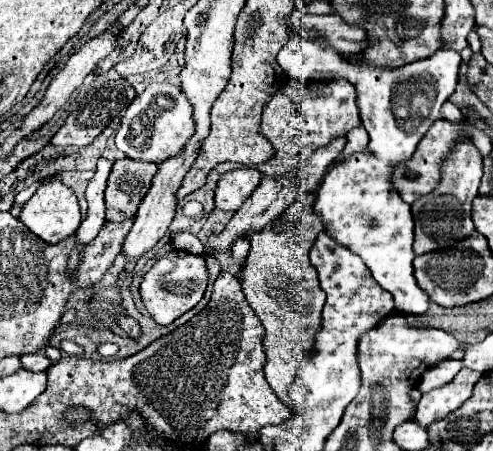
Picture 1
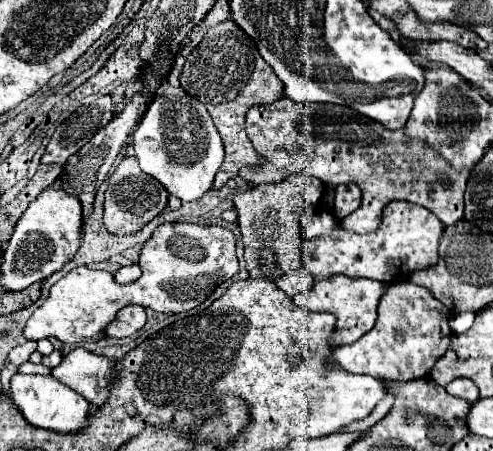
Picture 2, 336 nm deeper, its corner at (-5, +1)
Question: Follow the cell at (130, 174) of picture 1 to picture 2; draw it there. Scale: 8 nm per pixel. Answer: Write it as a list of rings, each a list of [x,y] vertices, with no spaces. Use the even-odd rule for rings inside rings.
[[[123,158],[123,162],[115,168],[115,172],[109,178],[109,186],[105,192],[105,216],[103,224],[111,234],[123,236],[131,234],[139,228],[143,228],[149,220],[159,216],[159,212],[167,206],[167,190],[155,182],[155,178],[141,172],[137,158]]]

